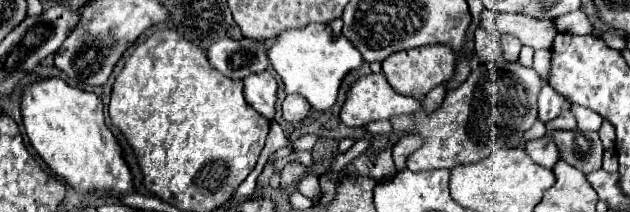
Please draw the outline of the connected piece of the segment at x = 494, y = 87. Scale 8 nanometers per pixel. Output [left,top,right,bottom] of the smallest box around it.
[391,62,542,172]

